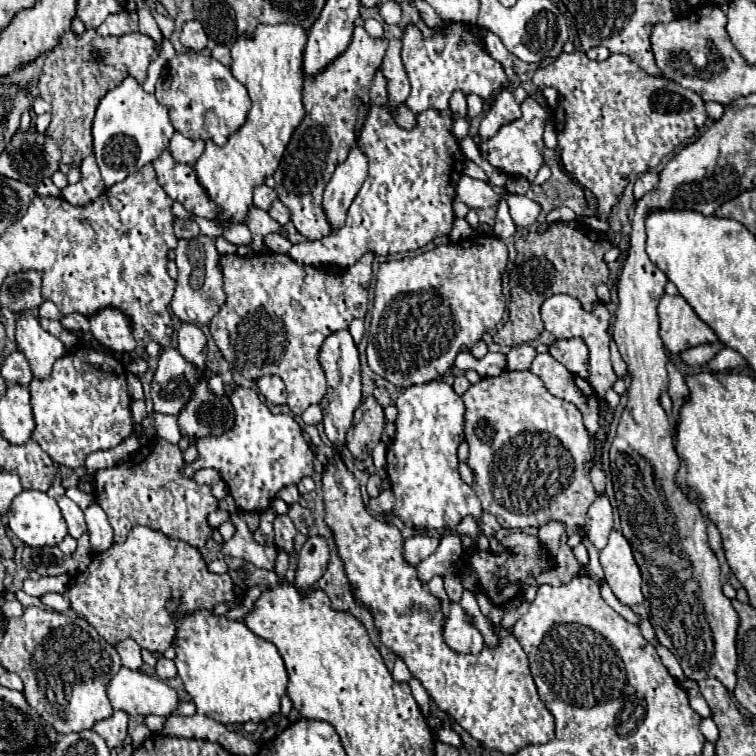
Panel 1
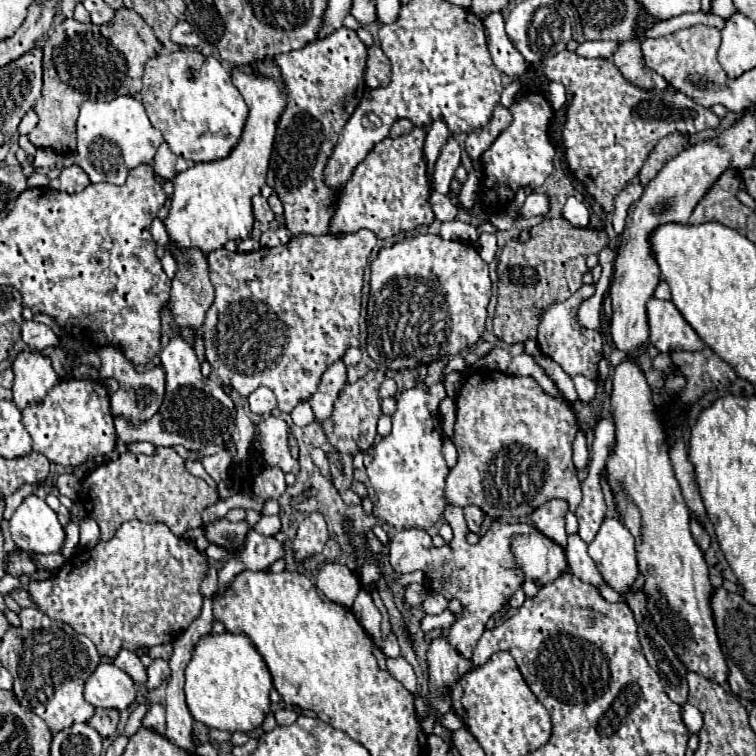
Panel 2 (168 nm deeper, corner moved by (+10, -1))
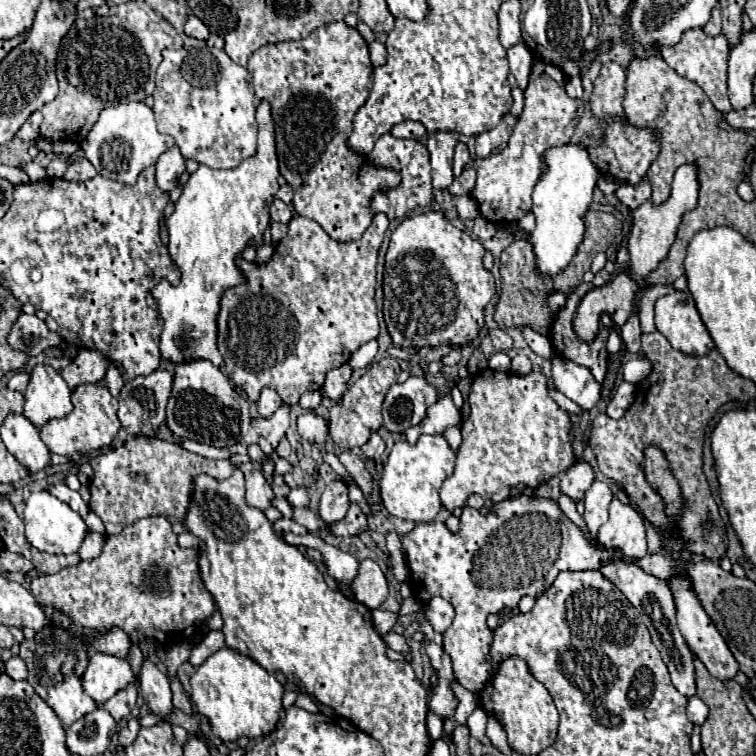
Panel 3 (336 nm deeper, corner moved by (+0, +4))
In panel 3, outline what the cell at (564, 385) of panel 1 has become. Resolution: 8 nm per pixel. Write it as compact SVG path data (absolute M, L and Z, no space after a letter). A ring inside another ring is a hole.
M516 353L512 357L512 373L516 373L516 375L528 375L530 373L530 359L526 355Z

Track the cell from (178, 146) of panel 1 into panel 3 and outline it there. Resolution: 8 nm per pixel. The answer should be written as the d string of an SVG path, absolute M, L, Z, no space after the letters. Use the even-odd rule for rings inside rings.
M172 147L166 153L162 153L160 159L156 161L156 185L164 193L170 193L176 187L176 183L184 171L186 171L184 157L180 155L180 151L176 147Z

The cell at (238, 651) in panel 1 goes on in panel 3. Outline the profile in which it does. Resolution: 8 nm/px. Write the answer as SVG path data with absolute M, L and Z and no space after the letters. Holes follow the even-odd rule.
M224 647L210 655L190 679L192 701L200 715L204 715L212 727L212 733L224 743L234 743L240 737L258 739L268 735L282 711L284 687L274 675L262 669L256 661Z

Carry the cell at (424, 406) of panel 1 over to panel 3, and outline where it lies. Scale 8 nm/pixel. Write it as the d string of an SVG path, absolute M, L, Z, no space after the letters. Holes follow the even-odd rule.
M420 435L416 447L404 439L396 441L386 463L378 469L378 487L386 511L400 519L432 521L442 509L438 489L442 487L444 479L452 475L454 459L456 453L450 449L442 435Z

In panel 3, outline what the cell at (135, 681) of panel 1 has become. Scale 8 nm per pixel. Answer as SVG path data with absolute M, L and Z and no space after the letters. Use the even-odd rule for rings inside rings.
M104 653L88 655L88 667L82 675L82 689L96 701L98 707L104 705L116 689L124 689L124 685L132 681L136 681L136 677L128 661Z

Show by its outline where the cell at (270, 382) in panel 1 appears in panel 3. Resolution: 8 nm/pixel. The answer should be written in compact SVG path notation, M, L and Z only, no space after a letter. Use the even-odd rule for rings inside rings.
M262 389L260 399L258 399L256 405L258 405L260 417L270 417L270 415L282 405L282 399L280 399L280 395L278 395L276 391L272 391L272 389Z

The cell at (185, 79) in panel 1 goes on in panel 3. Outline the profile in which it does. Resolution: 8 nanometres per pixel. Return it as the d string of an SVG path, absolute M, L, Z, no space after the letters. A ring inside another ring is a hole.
M164 49L164 59L156 71L156 91L154 91L154 115L160 133L166 133L174 139L184 159L194 159L198 163L204 163L208 167L222 167L222 169L234 169L244 159L252 157L256 153L256 97L252 89L252 77L250 73L234 63L224 51L220 49L178 49L170 51Z

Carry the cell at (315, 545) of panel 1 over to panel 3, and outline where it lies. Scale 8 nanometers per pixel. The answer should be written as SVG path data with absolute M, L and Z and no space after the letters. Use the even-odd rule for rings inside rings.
M336 479L332 481L324 493L322 493L322 499L320 499L320 517L330 525L330 523L336 523L340 521L346 513L348 513L348 507L350 507L350 499L348 499L348 483L342 481L342 479Z

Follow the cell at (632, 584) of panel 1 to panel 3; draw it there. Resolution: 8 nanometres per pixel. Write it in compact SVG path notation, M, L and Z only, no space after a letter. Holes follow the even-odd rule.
M618 497L612 499L610 519L600 527L596 537L604 547L616 547L630 559L638 559L648 553L642 513L628 503L622 503Z

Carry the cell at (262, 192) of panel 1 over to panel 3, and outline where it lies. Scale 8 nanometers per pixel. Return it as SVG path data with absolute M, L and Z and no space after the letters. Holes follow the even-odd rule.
M274 199L272 201L272 207L270 207L270 217L272 221L280 221L280 223L290 223L292 219L292 211L286 203L282 203L280 199Z

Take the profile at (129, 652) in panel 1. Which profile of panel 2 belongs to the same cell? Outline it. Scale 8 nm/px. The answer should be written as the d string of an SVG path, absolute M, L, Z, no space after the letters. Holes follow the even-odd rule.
M122 648L114 658L114 666L124 670L134 682L146 682L146 668L142 666L140 658L134 652Z

